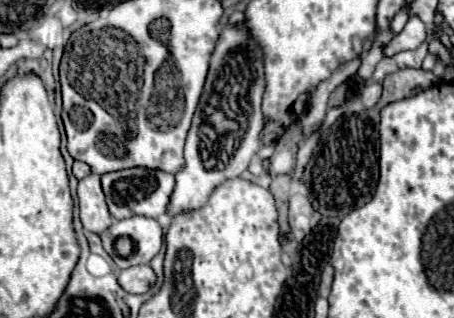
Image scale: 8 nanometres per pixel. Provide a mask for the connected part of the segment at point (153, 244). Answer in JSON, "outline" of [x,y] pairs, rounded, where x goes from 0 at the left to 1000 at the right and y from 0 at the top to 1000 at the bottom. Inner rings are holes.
{"outline":[[[284,682],[284,689],[258,695],[222,739],[222,752],[227,752],[227,783],[244,802],[244,814],[262,846],[328,827],[359,770],[355,714],[341,689],[328,689],[328,682]],[[271,739],[293,752],[293,796],[280,814],[262,808],[249,777],[253,752]]]}

